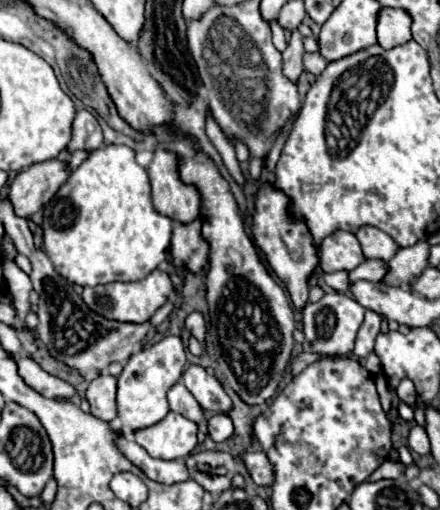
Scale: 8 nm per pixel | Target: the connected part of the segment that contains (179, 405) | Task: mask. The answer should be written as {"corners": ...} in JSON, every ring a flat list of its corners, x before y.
{"corners":[[180,381,168,391,168,403,170,403,172,411,184,415,186,419,190,419,194,423,200,423,204,419,202,407,198,405,198,401,194,399,194,395]]}

